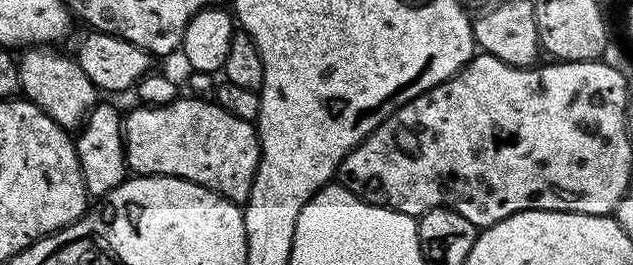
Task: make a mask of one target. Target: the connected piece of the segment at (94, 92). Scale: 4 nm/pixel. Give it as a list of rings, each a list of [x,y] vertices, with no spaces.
[[[27,47],[18,54],[19,86],[26,100],[31,101],[49,119],[68,131],[82,129],[87,116],[100,100],[100,90],[81,71],[78,60],[74,56],[65,57],[57,53],[50,53],[47,47]]]

